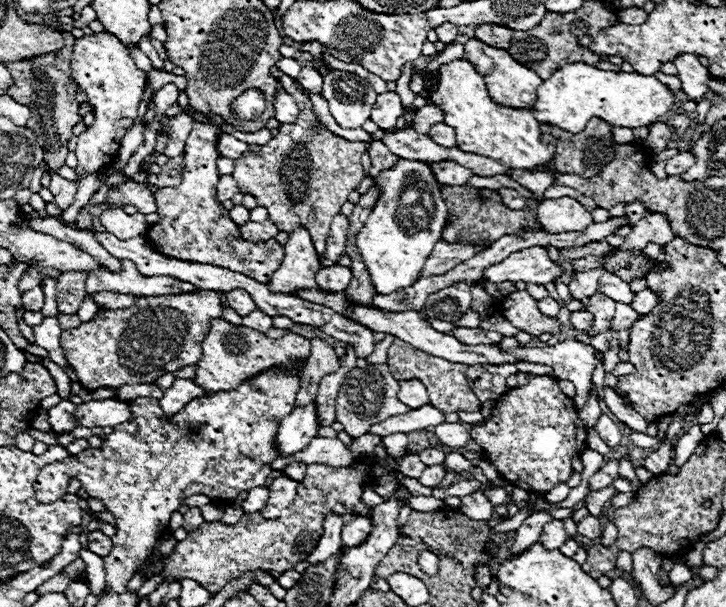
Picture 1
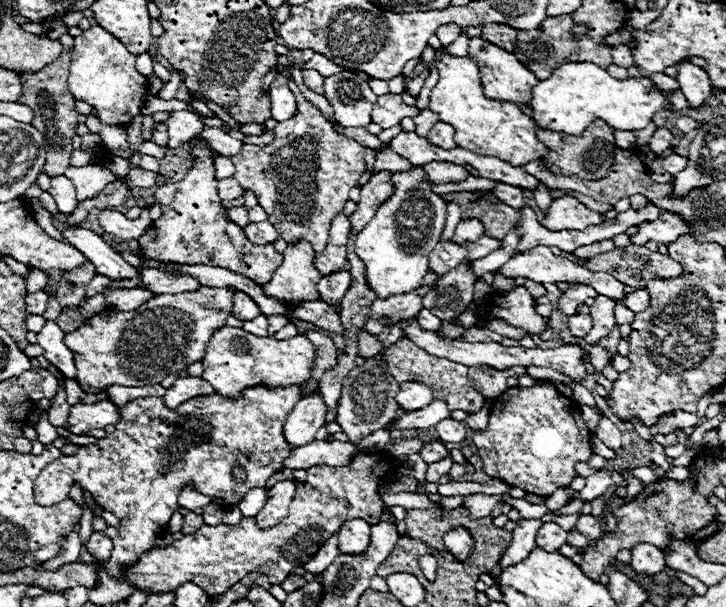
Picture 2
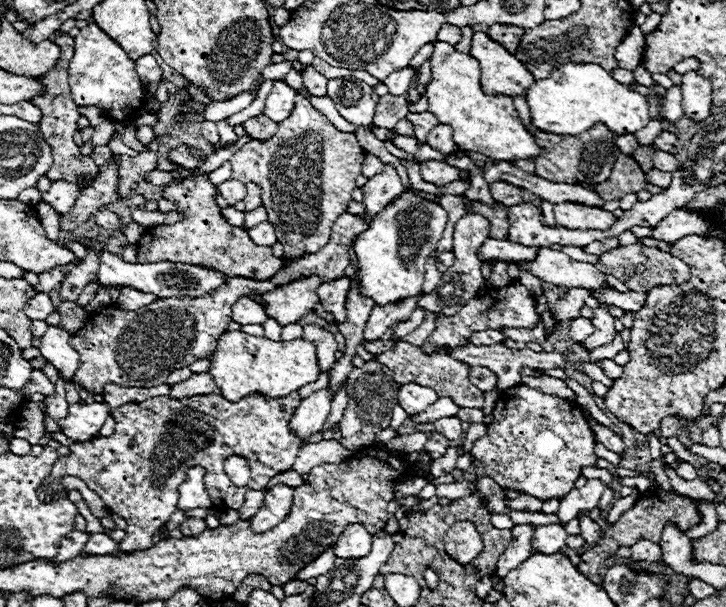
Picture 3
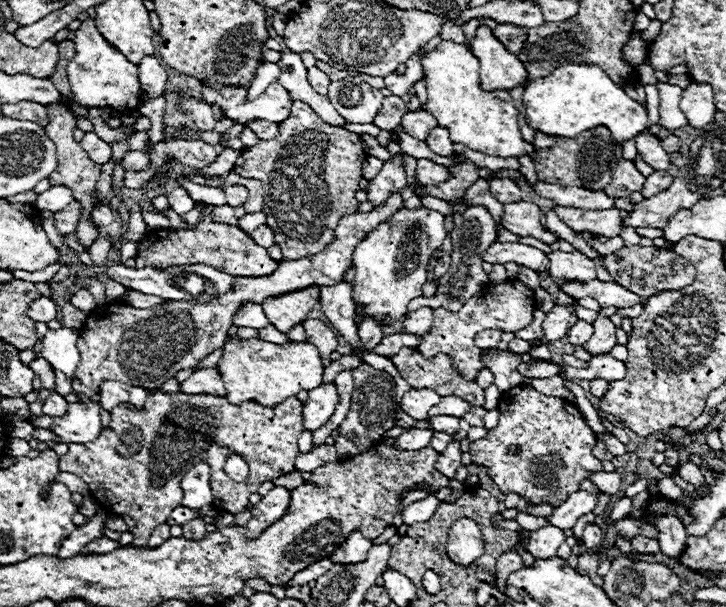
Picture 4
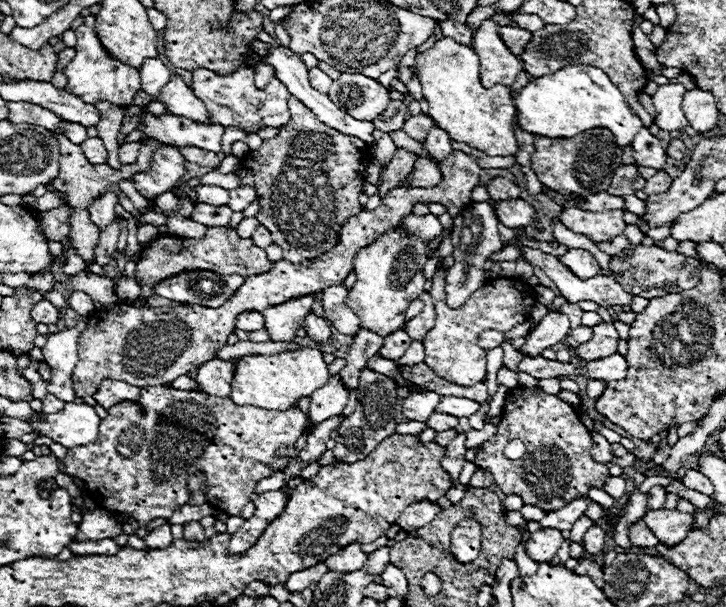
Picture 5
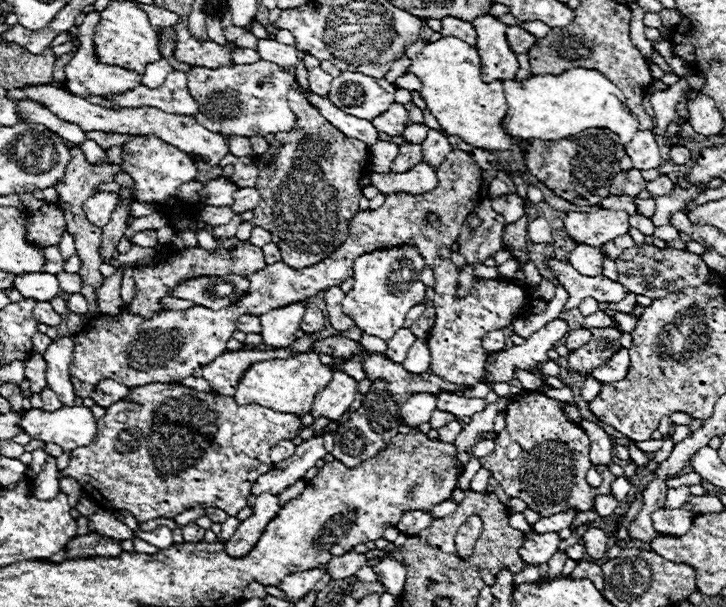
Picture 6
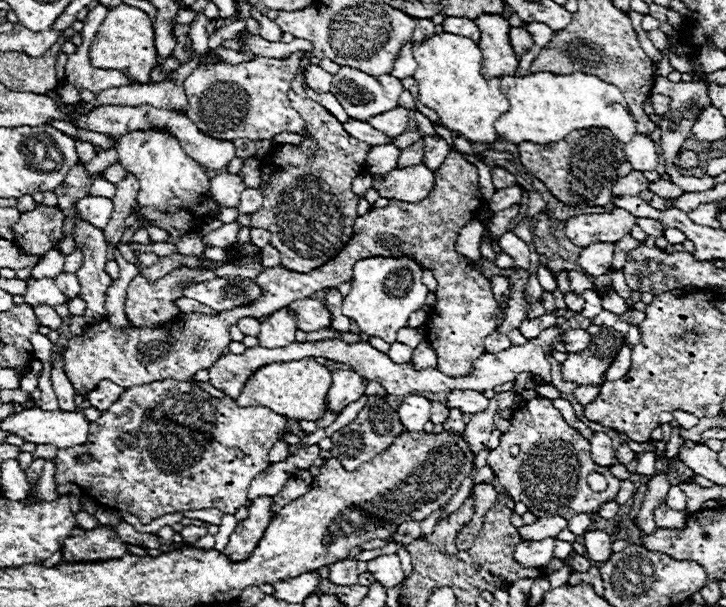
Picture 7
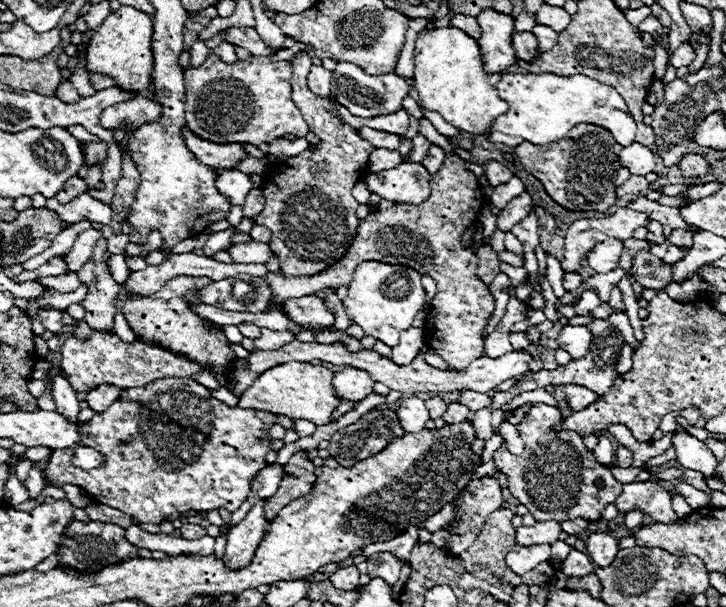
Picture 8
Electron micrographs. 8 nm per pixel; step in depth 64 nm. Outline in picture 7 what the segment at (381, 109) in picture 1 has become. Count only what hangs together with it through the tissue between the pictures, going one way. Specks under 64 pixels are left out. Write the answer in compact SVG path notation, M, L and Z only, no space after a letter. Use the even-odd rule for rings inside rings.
M398 106L394 110L390 110L390 114L378 114L378 118L370 118L366 122L372 128L376 128L376 130L392 136L392 138L396 138L396 136L404 134L406 128L408 128L408 114L410 112L406 108Z

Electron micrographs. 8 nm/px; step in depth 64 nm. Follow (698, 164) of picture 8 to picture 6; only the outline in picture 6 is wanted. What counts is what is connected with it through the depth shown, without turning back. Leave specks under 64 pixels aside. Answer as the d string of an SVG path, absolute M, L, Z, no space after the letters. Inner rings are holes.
M678 144L678 146L674 146L670 150L670 160L674 164L690 164L692 162L692 152L688 148L684 148L684 146Z

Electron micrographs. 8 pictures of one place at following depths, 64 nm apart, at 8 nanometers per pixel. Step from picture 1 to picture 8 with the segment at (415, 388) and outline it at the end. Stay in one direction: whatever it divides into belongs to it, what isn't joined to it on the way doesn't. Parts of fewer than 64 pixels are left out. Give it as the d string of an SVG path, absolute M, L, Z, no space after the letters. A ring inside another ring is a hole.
M410 396L410 398L400 402L398 420L400 420L400 426L404 428L404 432L412 432L412 434L420 432L428 418L430 416L428 416L428 408L426 408L424 400Z

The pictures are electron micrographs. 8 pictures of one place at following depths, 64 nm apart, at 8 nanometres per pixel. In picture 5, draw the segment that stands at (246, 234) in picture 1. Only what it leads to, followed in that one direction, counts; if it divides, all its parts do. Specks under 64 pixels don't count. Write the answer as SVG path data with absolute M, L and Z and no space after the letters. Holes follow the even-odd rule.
M258 226L258 228L254 230L254 236L252 236L252 242L254 242L256 246L262 246L262 248L270 246L270 244L272 244L272 238L270 238L270 232L268 232L266 228Z

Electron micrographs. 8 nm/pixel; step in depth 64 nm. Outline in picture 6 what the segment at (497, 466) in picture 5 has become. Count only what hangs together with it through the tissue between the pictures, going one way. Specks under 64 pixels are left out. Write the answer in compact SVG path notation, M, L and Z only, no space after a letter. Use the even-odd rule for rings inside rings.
M524 392L512 398L512 404L506 410L506 428L496 434L494 452L480 458L480 462L492 472L510 498L520 498L540 516L550 516L566 510L592 510L598 494L610 494L610 486L616 476L610 474L608 466L592 464L588 452L590 438L580 426L566 420L558 400L540 392ZM510 442L518 442L522 446L522 454L514 460L506 458L506 446ZM590 468L596 468L602 474L604 484L600 488L592 488L586 482L586 472Z

